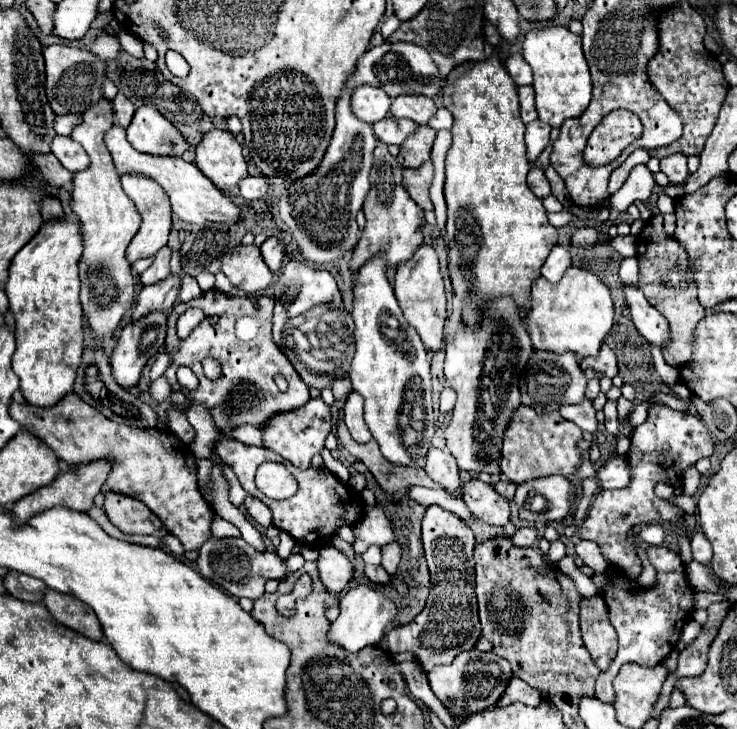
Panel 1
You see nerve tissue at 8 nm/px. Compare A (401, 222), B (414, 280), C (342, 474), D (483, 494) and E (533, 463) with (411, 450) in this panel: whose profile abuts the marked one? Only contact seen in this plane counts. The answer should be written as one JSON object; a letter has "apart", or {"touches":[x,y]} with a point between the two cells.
{"A":{"touches":[384,260]},"B":{"touches":[407,320]},"C":"apart","D":"apart","E":"apart"}

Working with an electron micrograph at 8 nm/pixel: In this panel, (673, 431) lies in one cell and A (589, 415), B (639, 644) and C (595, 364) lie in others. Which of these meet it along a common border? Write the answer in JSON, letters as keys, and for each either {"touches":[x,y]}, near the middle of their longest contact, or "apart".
{"A":"apart","B":{"touches":[624,575]},"C":"apart"}

